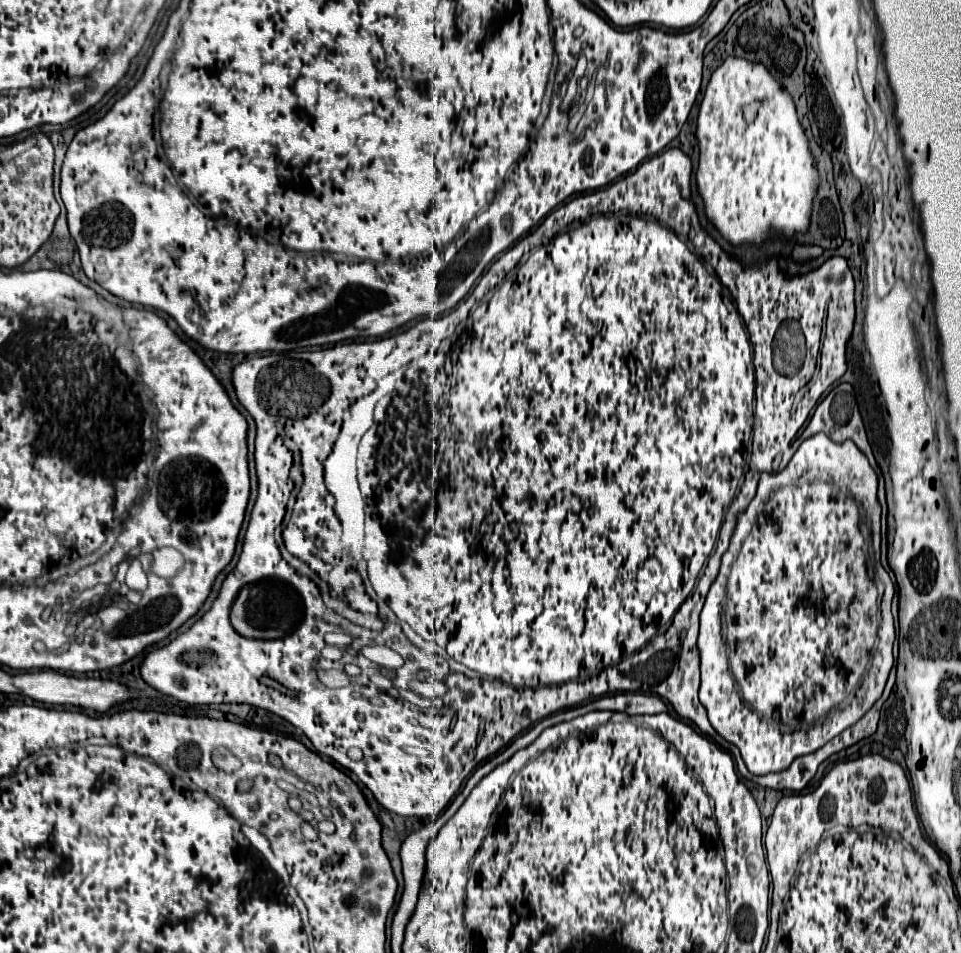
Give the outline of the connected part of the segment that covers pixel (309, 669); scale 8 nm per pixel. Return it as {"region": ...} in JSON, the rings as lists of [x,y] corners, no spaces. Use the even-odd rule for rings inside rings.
{"region":[[[671,147],[671,149],[667,149],[667,151],[663,151],[663,153],[659,153],[659,155],[655,155],[655,157],[651,157],[651,159],[647,159],[647,161],[645,161],[645,163],[641,163],[641,165],[639,165],[639,167],[637,167],[637,169],[635,169],[635,171],[633,171],[633,173],[629,173],[629,175],[625,175],[625,177],[623,177],[623,179],[619,179],[619,181],[617,181],[617,183],[613,183],[613,185],[609,185],[609,187],[605,187],[605,191],[593,191],[593,193],[587,193],[587,195],[581,195],[581,197],[575,197],[575,199],[573,199],[573,201],[569,201],[569,203],[565,203],[565,205],[561,205],[561,207],[559,207],[559,209],[555,209],[555,211],[553,211],[553,213],[549,213],[549,215],[547,215],[547,219],[545,219],[545,221],[543,221],[543,223],[541,223],[541,225],[539,225],[539,227],[537,227],[537,229],[535,229],[535,231],[531,231],[531,233],[529,233],[529,235],[527,235],[527,237],[523,237],[523,239],[521,239],[521,241],[519,241],[519,243],[517,243],[517,245],[513,245],[513,247],[511,247],[511,249],[509,249],[509,251],[507,251],[507,253],[503,253],[503,255],[501,255],[501,257],[499,257],[499,259],[497,259],[497,260],[496,260],[496,261],[494,261],[494,263],[492,263],[492,264],[491,264],[491,266],[490,266],[490,267],[489,267],[489,269],[488,269],[488,270],[487,270],[487,272],[486,272],[486,273],[485,273],[485,274],[484,274],[484,275],[483,275],[483,276],[482,276],[482,277],[481,277],[481,278],[480,278],[480,280],[479,280],[479,281],[478,281],[478,283],[477,283],[477,285],[476,285],[476,286],[475,286],[475,288],[474,288],[474,289],[473,289],[473,291],[472,291],[472,292],[471,292],[471,294],[470,294],[470,295],[469,295],[469,296],[467,296],[467,297],[466,297],[466,298],[464,298],[464,299],[463,299],[463,300],[461,300],[461,301],[460,301],[460,302],[459,302],[459,303],[458,303],[458,305],[457,305],[457,306],[456,306],[456,308],[455,308],[455,310],[453,310],[453,311],[452,311],[452,312],[451,312],[451,313],[449,313],[449,314],[447,314],[447,315],[444,315],[444,316],[442,316],[442,317],[439,317],[439,318],[437,318],[437,319],[430,319],[430,318],[426,318],[426,319],[423,319],[423,320],[420,320],[420,321],[419,321],[419,322],[417,322],[417,325],[415,325],[415,327],[411,327],[411,329],[409,329],[409,331],[405,331],[405,333],[401,333],[401,335],[393,335],[393,337],[383,337],[383,339],[379,339],[379,340],[376,340],[376,341],[368,341],[368,340],[361,340],[361,341],[360,341],[360,340],[353,340],[353,341],[349,341],[349,342],[346,342],[346,343],[345,343],[345,344],[344,344],[344,342],[343,342],[343,343],[342,343],[342,342],[341,342],[341,343],[337,343],[337,344],[335,344],[335,345],[333,345],[333,346],[326,346],[326,347],[323,347],[323,348],[318,348],[318,349],[316,349],[316,350],[313,350],[313,351],[312,351],[312,350],[309,350],[309,351],[308,351],[308,353],[307,353],[307,351],[285,351],[285,353],[271,353],[271,355],[261,355],[261,357],[259,357],[259,359],[257,359],[257,357],[253,357],[253,359],[247,359],[247,361],[243,361],[243,363],[239,363],[239,365],[237,365],[237,367],[235,367],[235,369],[233,369],[233,375],[231,375],[231,381],[233,381],[233,387],[235,387],[235,393],[237,393],[237,399],[239,399],[239,403],[241,403],[241,405],[243,405],[243,407],[245,407],[245,409],[247,409],[247,411],[249,411],[249,415],[251,415],[251,417],[253,417],[253,419],[255,419],[255,425],[257,425],[257,437],[255,437],[255,465],[257,465],[257,477],[259,477],[259,495],[257,495],[257,501],[255,501],[255,507],[253,507],[253,511],[251,511],[251,519],[249,519],[249,527],[247,527],[247,533],[245,533],[245,539],[243,539],[243,551],[241,551],[241,557],[239,557],[239,561],[237,561],[237,565],[235,565],[235,569],[233,569],[233,571],[231,571],[231,573],[229,573],[229,575],[227,575],[227,577],[225,577],[225,581],[223,581],[223,583],[221,583],[221,589],[219,589],[219,595],[217,595],[217,599],[215,599],[215,603],[213,603],[213,605],[211,605],[211,609],[209,609],[209,611],[207,611],[207,613],[205,613],[205,615],[203,615],[203,617],[201,617],[201,619],[199,619],[199,621],[195,621],[195,623],[193,623],[193,625],[191,625],[191,627],[189,627],[189,629],[187,629],[187,631],[185,631],[185,633],[183,633],[183,635],[179,635],[179,637],[175,637],[175,639],[173,639],[173,641],[171,641],[171,643],[169,643],[169,645],[165,645],[165,647],[161,647],[161,649],[153,649],[153,651],[149,651],[149,653],[147,653],[147,655],[145,655],[145,659],[143,659],[143,661],[141,661],[141,665],[139,665],[139,671],[141,671],[141,677],[143,677],[143,681],[145,681],[145,683],[149,683],[149,685],[151,685],[151,687],[153,687],[153,689],[157,689],[157,691],[161,691],[161,693],[165,693],[165,695],[171,695],[171,697],[175,697],[175,699],[179,699],[179,701],[185,701],[185,703],[191,703],[191,705],[209,705],[209,703],[249,703],[249,705],[255,705],[255,707],[263,707],[263,709],[267,709],[267,711],[271,711],[271,713],[275,713],[275,715],[279,715],[279,717],[283,717],[283,719],[287,719],[287,721],[289,721],[289,723],[293,723],[293,725],[295,725],[295,727],[299,727],[299,729],[301,729],[301,731],[303,731],[303,733],[305,733],[305,735],[307,735],[307,737],[309,737],[309,739],[311,739],[311,743],[313,743],[313,745],[315,745],[315,749],[317,749],[317,751],[319,751],[319,753],[323,753],[323,755],[327,755],[327,757],[329,757],[329,759],[333,759],[333,761],[335,761],[335,763],[339,763],[339,765],[343,765],[343,767],[345,767],[345,769],[349,769],[349,771],[353,771],[353,773],[355,773],[355,775],[357,775],[357,779],[359,779],[359,781],[363,781],[363,783],[365,783],[365,785],[367,785],[367,787],[369,787],[369,789],[371,789],[371,793],[373,793],[373,795],[375,795],[375,799],[377,799],[377,801],[379,801],[379,803],[381,803],[381,805],[383,805],[383,807],[385,807],[385,809],[387,809],[387,811],[393,811],[393,813],[397,813],[397,815],[403,815],[403,817],[413,817],[413,815],[417,815],[417,817],[435,817],[435,815],[439,815],[439,813],[441,813],[441,811],[443,811],[443,809],[445,809],[445,807],[447,807],[447,805],[449,805],[449,803],[451,803],[451,799],[453,799],[453,797],[455,797],[455,795],[457,795],[457,791],[459,791],[459,789],[461,789],[461,785],[463,785],[463,781],[465,781],[465,779],[467,779],[467,777],[469,777],[469,775],[471,775],[471,771],[473,771],[473,769],[475,769],[475,767],[477,767],[477,765],[479,765],[479,763],[481,763],[481,761],[485,761],[485,759],[487,759],[487,757],[491,757],[491,755],[495,755],[495,753],[497,753],[497,751],[501,751],[501,749],[505,749],[505,747],[507,747],[507,745],[509,745],[509,743],[511,743],[511,741],[513,741],[513,739],[515,739],[515,737],[517,737],[517,735],[519,735],[519,733],[523,733],[523,731],[527,731],[527,729],[529,729],[529,727],[531,727],[531,725],[535,725],[535,723],[537,723],[537,721],[541,721],[541,719],[545,719],[545,717],[547,717],[547,715],[551,715],[551,713],[557,713],[557,711],[563,711],[563,709],[569,709],[569,707],[575,707],[575,705],[581,705],[581,703],[583,703],[583,701],[589,701],[589,699],[597,699],[597,697],[603,697],[603,695],[609,695],[609,693],[623,693],[623,691],[637,691],[637,693],[639,693],[639,691],[641,691],[641,693],[645,693],[645,695],[647,695],[647,693],[653,693],[653,695],[659,695],[659,697],[661,697],[661,699],[665,699],[665,701],[667,701],[667,703],[669,703],[669,705],[671,705],[671,707],[673,707],[673,709],[675,709],[675,713],[677,713],[677,715],[679,715],[679,717],[681,717],[681,719],[685,719],[685,721],[691,721],[691,723],[693,723],[693,725],[695,725],[695,727],[697,727],[697,729],[699,729],[699,731],[701,731],[701,733],[704,733],[704,734],[705,734],[705,735],[709,735],[709,737],[713,737],[713,739],[715,739],[715,740],[717,740],[717,741],[718,741],[718,743],[719,743],[719,744],[720,744],[720,745],[721,745],[721,746],[722,746],[722,747],[724,747],[724,748],[725,748],[725,749],[726,749],[726,750],[727,750],[727,751],[729,751],[729,752],[730,752],[730,753],[731,753],[731,754],[732,754],[732,756],[733,756],[733,757],[734,757],[734,758],[733,758],[733,759],[734,759],[734,762],[735,762],[735,764],[736,764],[736,768],[737,768],[737,771],[738,771],[738,772],[739,772],[739,773],[740,773],[740,774],[741,774],[741,776],[743,776],[743,778],[745,778],[745,779],[746,779],[746,780],[749,780],[749,781],[752,781],[752,782],[754,782],[754,783],[757,783],[757,785],[763,785],[763,787],[769,787],[769,789],[777,789],[777,791],[783,791],[783,789],[789,789],[789,791],[801,791],[801,789],[803,789],[803,787],[805,787],[805,785],[807,785],[807,783],[809,783],[809,779],[813,779],[813,775],[815,775],[815,771],[817,771],[817,767],[819,767],[819,765],[821,765],[821,763],[823,763],[823,761],[825,761],[825,759],[827,759],[827,757],[829,757],[829,755],[833,755],[833,753],[837,753],[837,751],[841,751],[841,749],[845,749],[845,747],[849,747],[849,745],[853,745],[853,743],[857,743],[857,741],[859,741],[859,739],[863,739],[863,737],[869,737],[869,735],[873,735],[873,733],[875,733],[875,729],[877,729],[877,721],[879,721],[879,711],[881,711],[881,703],[883,703],[883,701],[877,701],[877,703],[875,703],[875,705],[873,705],[873,707],[871,707],[871,709],[869,709],[869,711],[867,711],[867,713],[865,713],[865,717],[861,717],[861,719],[859,719],[859,721],[857,721],[857,723],[855,723],[855,725],[853,725],[853,727],[849,727],[849,731],[843,731],[843,733],[841,733],[841,735],[837,735],[837,739],[831,739],[831,741],[829,741],[829,743],[827,743],[827,745],[825,745],[825,747],[821,747],[821,749],[817,749],[817,751],[813,751],[813,755],[803,755],[803,757],[801,757],[801,759],[795,759],[795,761],[793,761],[793,763],[791,763],[791,765],[789,765],[789,767],[787,767],[787,769],[785,769],[785,771],[779,771],[779,773],[773,773],[773,775],[763,775],[763,776],[756,776],[756,775],[753,775],[753,774],[751,774],[751,773],[750,773],[750,772],[749,772],[749,771],[748,771],[748,769],[747,769],[747,767],[746,767],[746,765],[745,765],[745,763],[744,763],[744,761],[743,761],[743,759],[742,759],[742,757],[741,757],[741,754],[740,754],[740,751],[739,751],[739,749],[738,749],[738,748],[737,748],[737,747],[736,747],[736,746],[734,746],[734,745],[732,745],[732,744],[730,744],[730,743],[728,743],[728,742],[726,742],[726,741],[725,741],[725,740],[724,740],[724,739],[721,739],[721,737],[720,737],[720,736],[719,736],[719,735],[718,735],[718,734],[715,734],[715,729],[713,729],[713,727],[711,727],[711,723],[709,723],[709,719],[707,719],[707,715],[705,715],[705,707],[701,707],[701,701],[699,701],[699,699],[697,699],[697,687],[699,687],[699,651],[697,651],[697,631],[699,631],[699,616],[700,616],[700,613],[701,613],[701,610],[702,610],[702,608],[703,608],[703,605],[704,605],[704,603],[705,603],[705,595],[707,595],[707,592],[708,592],[708,591],[709,591],[709,587],[711,587],[711,583],[713,583],[713,579],[715,579],[715,577],[717,577],[717,573],[719,573],[719,568],[720,568],[720,565],[721,565],[721,555],[723,555],[723,553],[725,553],[725,551],[727,551],[727,547],[729,547],[729,544],[730,544],[730,539],[731,539],[731,536],[732,536],[732,534],[733,534],[733,531],[735,531],[735,526],[736,526],[736,520],[737,520],[737,515],[739,515],[739,513],[741,513],[741,511],[745,511],[745,507],[747,507],[747,505],[749,505],[749,503],[751,503],[751,499],[753,499],[753,495],[755,495],[755,491],[757,491],[757,483],[759,483],[759,477],[761,477],[761,473],[763,473],[763,472],[768,472],[768,473],[779,473],[779,471],[783,471],[783,469],[785,469],[785,467],[787,467],[787,463],[789,463],[789,461],[791,461],[791,457],[793,457],[793,449],[791,449],[791,443],[793,443],[793,439],[795,439],[795,435],[797,435],[797,431],[799,431],[799,429],[801,429],[801,427],[803,427],[803,423],[805,423],[805,422],[806,422],[806,421],[807,421],[807,419],[808,419],[808,417],[809,417],[809,415],[810,415],[810,414],[811,414],[811,412],[812,412],[812,410],[813,410],[813,409],[814,409],[814,407],[815,407],[815,406],[816,406],[816,405],[817,405],[817,402],[818,402],[818,399],[819,399],[819,397],[821,397],[821,395],[823,395],[823,393],[824,393],[824,392],[825,392],[825,391],[826,391],[826,390],[827,390],[827,387],[830,387],[830,386],[831,386],[831,383],[835,383],[835,381],[837,381],[837,380],[838,380],[838,379],[839,379],[839,377],[841,377],[841,375],[843,375],[843,373],[845,373],[845,372],[846,372],[846,370],[847,370],[847,361],[846,361],[846,347],[847,347],[847,339],[849,339],[849,335],[851,335],[851,329],[853,329],[853,319],[855,319],[855,305],[853,305],[853,289],[855,289],[855,285],[853,285],[853,275],[851,275],[851,271],[849,271],[849,265],[847,265],[847,261],[845,261],[845,259],[843,259],[843,257],[831,257],[831,259],[827,259],[827,261],[825,261],[825,263],[823,263],[823,265],[821,265],[821,267],[817,267],[817,269],[813,269],[813,271],[809,271],[809,273],[807,273],[807,275],[793,275],[793,277],[789,277],[789,275],[785,275],[785,273],[783,273],[783,271],[781,271],[781,269],[779,269],[779,261],[777,261],[777,257],[769,257],[769,259],[765,259],[765,261],[763,261],[763,263],[753,263],[753,265],[743,265],[743,263],[741,263],[741,261],[739,261],[739,259],[737,259],[737,257],[733,257],[733,255],[731,255],[731,257],[729,257],[729,253],[725,253],[725,251],[723,251],[723,249],[721,249],[721,247],[719,247],[719,245],[717,245],[717,241],[715,241],[715,239],[713,239],[713,237],[709,237],[709,235],[707,235],[707,231],[705,231],[705,229],[703,229],[703,227],[701,227],[701,223],[699,223],[699,217],[697,217],[697,209],[695,209],[695,203],[693,203],[693,199],[691,199],[691,173],[693,173],[693,163],[691,163],[691,157],[689,157],[689,155],[687,155],[687,153],[683,153],[683,151],[681,151],[681,149],[677,149],[677,147]],[[679,235],[687,235],[687,239],[689,239],[689,241],[691,241],[691,243],[693,243],[693,249],[695,249],[695,251],[697,251],[697,253],[693,253],[693,251],[691,251],[691,249],[689,249],[689,247],[687,247],[687,243],[685,243],[685,241],[683,241],[683,239],[679,239]],[[701,257],[705,257],[705,259],[707,259],[707,261],[709,261],[709,265],[711,265],[711,267],[713,267],[713,271],[715,271],[715,273],[717,273],[717,275],[715,275],[715,273],[711,273],[711,271],[709,271],[709,269],[707,269],[707,265],[705,265],[705,261],[703,261],[703,259],[701,259]],[[819,349],[821,349],[821,355],[819,355],[819,359],[817,359],[817,375],[813,375],[813,379],[809,379],[809,387],[805,387],[805,391],[806,391],[806,392],[805,392],[805,394],[804,394],[804,396],[803,396],[803,389],[801,389],[801,387],[803,387],[803,385],[805,385],[805,381],[799,381],[799,377],[797,377],[797,374],[796,374],[796,375],[795,375],[795,373],[797,373],[797,371],[799,371],[799,369],[800,369],[800,371],[803,371],[803,367],[805,367],[805,360],[804,360],[804,363],[803,363],[803,359],[807,359],[807,355],[809,355],[809,353],[811,353],[811,355],[815,355],[815,353],[819,353]],[[373,391],[381,391],[381,393],[383,393],[383,397],[381,397],[381,399],[379,399],[379,401],[377,401],[377,403],[375,403],[375,407],[373,407],[373,423],[371,423],[371,427],[369,427],[369,431],[367,431],[367,433],[365,433],[365,437],[363,437],[363,439],[361,439],[361,443],[359,443],[359,445],[358,445],[358,452],[357,452],[357,481],[358,481],[358,483],[359,483],[359,488],[360,488],[360,489],[361,489],[361,493],[362,493],[362,495],[363,495],[363,498],[364,498],[364,499],[365,499],[365,510],[366,510],[366,509],[367,509],[367,508],[368,508],[368,507],[369,507],[369,505],[371,505],[371,507],[377,507],[377,515],[381,515],[381,519],[385,519],[385,529],[381,529],[381,527],[379,527],[379,519],[377,519],[377,515],[375,515],[375,517],[369,517],[369,519],[367,519],[367,523],[363,523],[363,549],[361,549],[361,553],[359,553],[359,557],[357,557],[357,553],[355,553],[355,551],[347,551],[347,547],[345,547],[345,545],[343,545],[343,525],[341,525],[341,521],[339,521],[339,517],[337,517],[337,513],[335,513],[335,499],[333,499],[333,495],[331,495],[331,493],[329,493],[329,491],[327,491],[327,487],[325,487],[325,483],[323,483],[323,461],[325,461],[325,459],[327,459],[327,457],[329,457],[329,453],[331,453],[331,447],[333,447],[333,443],[335,443],[335,439],[337,439],[337,435],[339,435],[339,429],[341,429],[341,427],[343,427],[343,423],[345,423],[345,421],[347,421],[347,419],[349,419],[349,417],[351,417],[351,407],[353,407],[353,405],[355,405],[355,403],[357,403],[357,399],[363,399],[363,397],[367,397],[367,395],[371,395],[371,393],[373,393]],[[287,437],[289,437],[289,439],[291,439],[291,441],[295,441],[295,445],[297,445],[297,447],[299,447],[299,453],[301,453],[301,471],[303,471],[303,475],[305,475],[305,481],[303,481],[303,485],[301,485],[301,493],[299,493],[299,495],[297,495],[297,503],[295,503],[295,509],[293,509],[293,515],[291,515],[291,521],[289,521],[289,525],[287,525],[287,527],[285,527],[285,531],[283,531],[283,543],[285,543],[285,549],[287,549],[287,551],[289,551],[289,553],[291,553],[291,555],[293,555],[293,557],[297,557],[297,559],[299,559],[299,561],[303,561],[303,563],[305,563],[305,565],[307,565],[307,567],[309,567],[309,569],[311,569],[311,571],[313,571],[313,573],[317,573],[317,575],[319,575],[319,577],[321,577],[321,579],[323,579],[323,581],[327,581],[327,583],[329,583],[329,589],[331,589],[331,595],[333,595],[333,597],[335,597],[335,599],[345,599],[345,601],[347,601],[347,603],[349,603],[349,605],[351,605],[351,607],[353,607],[353,609],[357,609],[357,611],[365,611],[365,613],[373,613],[373,615],[374,615],[374,618],[375,618],[375,617],[376,617],[376,616],[377,616],[377,614],[378,614],[378,616],[379,616],[379,617],[380,617],[380,619],[381,619],[381,620],[383,620],[383,619],[384,619],[384,622],[387,622],[387,623],[385,623],[385,625],[383,625],[383,631],[371,631],[371,629],[365,629],[365,635],[359,635],[359,645],[357,645],[357,641],[355,641],[355,645],[353,645],[353,643],[351,643],[351,647],[353,647],[353,649],[357,649],[357,651],[359,651],[359,649],[361,649],[361,645],[367,645],[367,643],[369,643],[369,645],[375,645],[375,643],[381,643],[381,645],[387,645],[387,647],[391,647],[391,649],[395,649],[395,651],[397,651],[397,653],[399,653],[399,655],[401,655],[401,657],[403,657],[403,659],[405,659],[405,665],[403,665],[403,667],[400,667],[400,668],[399,668],[399,669],[396,669],[396,674],[397,674],[397,677],[396,677],[396,692],[395,692],[395,693],[396,693],[396,694],[398,694],[398,691],[399,691],[399,690],[401,690],[401,691],[402,691],[402,690],[403,690],[403,691],[411,691],[411,692],[413,692],[413,691],[412,691],[412,689],[411,689],[411,687],[410,687],[410,683],[411,683],[411,682],[412,682],[412,681],[414,681],[414,680],[417,680],[417,679],[418,679],[418,680],[420,680],[420,681],[432,681],[432,678],[433,678],[433,679],[441,679],[441,681],[443,681],[443,683],[445,683],[445,685],[446,685],[446,686],[448,686],[448,688],[449,688],[449,689],[450,689],[450,690],[449,690],[449,691],[448,691],[448,693],[446,693],[446,695],[444,695],[444,696],[442,696],[442,697],[441,697],[441,701],[439,701],[439,703],[441,703],[441,707],[439,707],[439,709],[435,709],[435,711],[441,711],[441,713],[435,713],[435,717],[429,717],[429,713],[427,713],[427,711],[425,711],[425,709],[421,709],[421,705],[419,705],[419,703],[413,703],[413,701],[411,701],[411,699],[409,699],[409,697],[401,697],[401,695],[392,695],[392,691],[391,691],[391,692],[388,692],[388,693],[385,693],[385,691],[381,691],[381,693],[379,693],[379,689],[377,689],[377,687],[369,687],[369,685],[349,685],[349,687],[343,687],[343,689],[329,689],[329,687],[325,687],[325,685],[321,685],[321,683],[319,683],[319,679],[317,679],[317,665],[319,665],[319,659],[321,659],[321,651],[323,651],[323,647],[325,647],[325,645],[327,645],[327,643],[325,643],[325,639],[323,639],[323,635],[325,635],[325,633],[333,633],[333,631],[339,631],[339,629],[341,629],[341,627],[351,627],[351,625],[353,625],[353,623],[351,623],[351,621],[349,621],[349,623],[345,623],[345,617],[337,617],[337,615],[335,615],[335,613],[333,613],[333,611],[329,611],[329,609],[327,609],[327,607],[325,607],[325,605],[323,605],[323,601],[321,601],[321,595],[319,595],[319,589],[317,589],[317,587],[315,587],[315,583],[313,583],[313,581],[311,581],[311,579],[309,579],[309,577],[305,577],[305,575],[297,575],[297,571],[295,571],[295,569],[293,569],[293,567],[289,567],[289,563],[287,563],[287,561],[285,561],[285,559],[283,559],[283,557],[281,557],[281,553],[279,553],[279,547],[277,547],[277,543],[275,543],[275,537],[273,537],[273,531],[275,531],[275,527],[277,527],[277,525],[279,525],[279,523],[281,523],[281,519],[283,519],[283,513],[285,513],[285,509],[286,509],[286,505],[287,505],[287,502],[288,502],[288,500],[289,500],[289,493],[291,493],[291,487],[293,487],[293,485],[291,485],[291,478],[290,478],[290,470],[291,470],[291,463],[293,463],[293,459],[291,459],[291,451],[289,451],[289,449],[287,449]],[[311,439],[321,439],[321,447],[305,447],[305,445],[309,445],[309,443],[307,443],[307,441],[311,441]],[[357,559],[361,559],[361,561],[363,561],[363,563],[365,563],[365,567],[367,567],[367,569],[365,569],[365,571],[367,571],[367,583],[365,583],[365,581],[363,581],[363,577],[359,577],[359,575],[357,575],[357,571],[358,571],[358,573],[359,573],[359,565],[361,565],[361,561],[359,561],[359,563],[357,563]],[[259,579],[265,579],[265,601],[269,601],[269,603],[275,603],[275,605],[277,605],[277,607],[279,607],[279,605],[281,605],[281,607],[289,607],[289,595],[293,595],[293,591],[295,591],[295,599],[299,599],[299,601],[295,601],[295,603],[303,603],[303,615],[301,615],[301,623],[299,623],[299,627],[297,627],[297,629],[295,629],[295,631],[293,631],[293,633],[289,633],[289,635],[285,635],[285,637],[281,637],[281,639],[249,639],[249,637],[243,637],[243,635],[239,635],[239,633],[237,633],[237,631],[235,631],[235,629],[233,629],[233,627],[231,627],[231,623],[229,623],[229,611],[231,611],[231,605],[233,605],[233,601],[235,601],[235,597],[237,597],[237,593],[239,593],[239,589],[243,589],[243,587],[245,587],[245,585],[249,585],[249,583],[257,583],[257,581],[259,581]],[[393,613],[395,613],[395,615],[397,615],[397,618],[398,618],[398,621],[397,621],[397,622],[395,622],[395,623],[391,623],[391,622],[393,622],[393,621],[392,621],[392,616],[393,616]],[[191,651],[199,651],[199,653],[201,653],[201,655],[203,655],[203,657],[183,657],[183,655],[185,655],[185,653],[191,653]],[[421,670],[426,670],[426,671],[429,671],[429,672],[431,672],[431,674],[432,674],[432,675],[431,675],[431,676],[429,676],[429,677],[427,677],[427,678],[425,678],[425,679],[424,679],[424,678],[419,678],[419,675],[417,675],[417,673],[419,673],[419,671],[421,671]],[[465,675],[466,675],[466,676],[467,676],[467,677],[469,677],[469,678],[479,678],[479,679],[481,679],[481,680],[484,680],[484,681],[485,681],[485,691],[462,691],[462,688],[463,688],[463,684],[464,684],[464,682],[465,682],[465,680],[466,680],[466,679],[467,679],[467,677],[466,677],[466,676],[465,676]],[[481,717],[483,717],[483,719],[485,719],[485,729],[483,729],[483,735],[481,735],[481,739],[479,739],[479,745],[477,745],[477,729],[479,729],[479,721],[481,721]],[[353,747],[355,747],[355,749],[361,749],[361,753],[363,753],[363,755],[361,755],[361,759],[351,759],[351,757],[349,757],[349,755],[347,755],[347,751],[349,751],[349,749],[353,749]]]}

